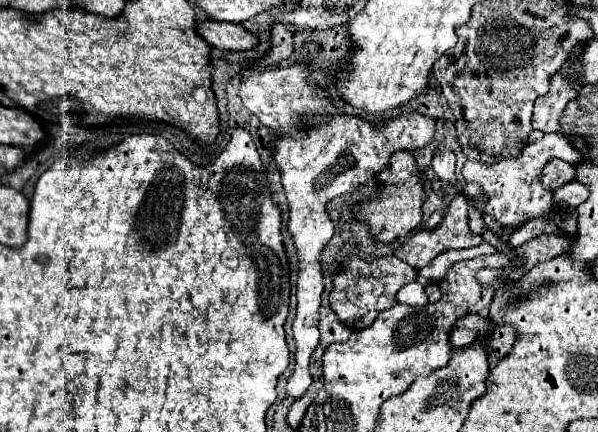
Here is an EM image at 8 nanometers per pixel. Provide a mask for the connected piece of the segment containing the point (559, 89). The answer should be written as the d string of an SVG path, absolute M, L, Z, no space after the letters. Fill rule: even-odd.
M554 75L550 79L550 89L546 95L536 99L532 125L544 133L552 133L558 129L558 117L568 101L576 99L576 85L572 85L564 75Z

